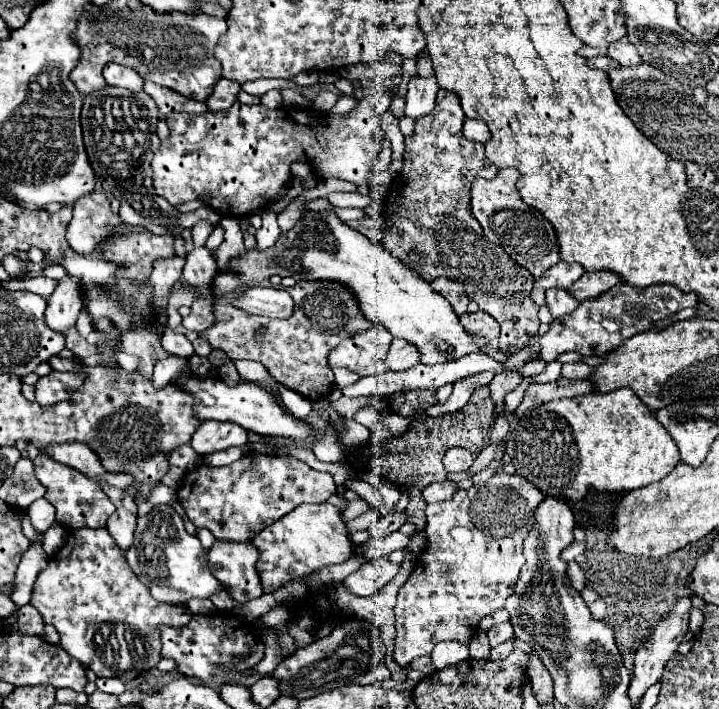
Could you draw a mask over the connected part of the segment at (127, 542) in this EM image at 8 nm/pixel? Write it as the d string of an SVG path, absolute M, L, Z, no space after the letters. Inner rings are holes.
M96 481L102 491L108 495L108 499L116 505L116 513L108 519L108 533L116 541L120 549L130 549L134 543L134 529L136 529L136 503L130 495L126 495L122 489L110 489L110 485L102 485L102 481Z

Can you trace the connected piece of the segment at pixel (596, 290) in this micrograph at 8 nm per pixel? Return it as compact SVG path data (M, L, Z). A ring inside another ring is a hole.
M586 271L568 291L578 299L592 299L602 293L606 293L610 287L614 287L620 281L618 275L606 273L606 271Z

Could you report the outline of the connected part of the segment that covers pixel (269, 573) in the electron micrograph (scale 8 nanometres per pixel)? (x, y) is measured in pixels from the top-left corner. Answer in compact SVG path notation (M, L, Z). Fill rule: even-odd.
M330 503L300 505L298 509L290 511L286 517L278 519L262 533L258 533L252 543L258 545L260 551L256 569L260 573L260 581L266 593L286 585L292 579L304 577L324 565L342 563L354 553L352 541L346 533L346 525L340 519L340 511Z

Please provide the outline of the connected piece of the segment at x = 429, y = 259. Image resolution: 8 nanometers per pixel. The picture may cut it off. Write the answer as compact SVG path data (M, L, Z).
M440 89L432 113L418 119L414 133L406 137L404 167L386 197L382 245L404 263L408 263L406 255L412 249L422 253L424 259L414 267L428 283L436 277L464 283L468 297L500 323L500 351L506 357L512 357L538 333L540 327L538 305L530 299L534 277L506 255L500 245L494 245L470 213L472 181L494 179L498 167L486 161L484 145L466 141L462 135L462 121L464 113L458 95Z

